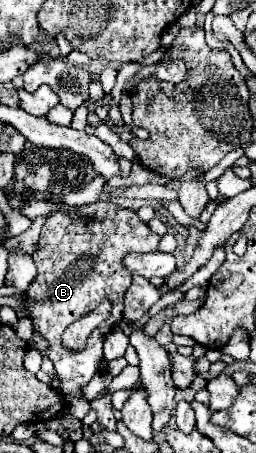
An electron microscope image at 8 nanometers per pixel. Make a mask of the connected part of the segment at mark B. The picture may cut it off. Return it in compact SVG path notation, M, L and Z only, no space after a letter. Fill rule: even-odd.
M96 202L78 210L92 216L92 220L88 224L74 224L68 214L54 212L44 222L38 242L40 248L32 254L38 274L26 292L26 308L30 312L34 334L40 334L48 342L44 354L56 366L62 392L72 398L82 396L82 386L96 374L98 362L104 356L102 344L106 336L122 320L124 294L132 284L132 274L122 266L122 256L126 252L154 252L160 242L160 236L150 232L134 210L120 208L112 202ZM106 296L112 298L112 314L88 336L86 348L80 352L64 348L62 332L82 314L94 310Z

